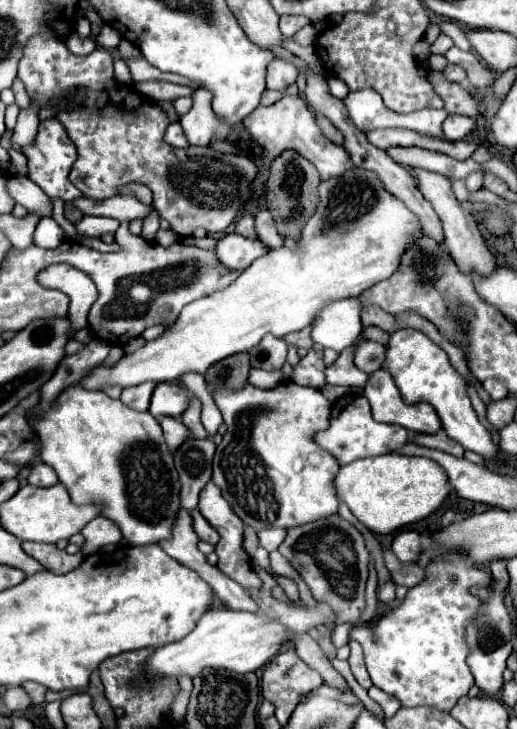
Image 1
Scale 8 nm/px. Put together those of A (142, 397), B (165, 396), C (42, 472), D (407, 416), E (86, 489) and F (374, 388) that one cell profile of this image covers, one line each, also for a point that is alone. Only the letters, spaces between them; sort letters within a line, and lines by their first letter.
A
B
C
D F
E

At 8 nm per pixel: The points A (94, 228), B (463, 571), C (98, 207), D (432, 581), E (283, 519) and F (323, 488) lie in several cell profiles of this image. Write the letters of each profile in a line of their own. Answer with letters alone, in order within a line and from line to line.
A
B D
C
E F

